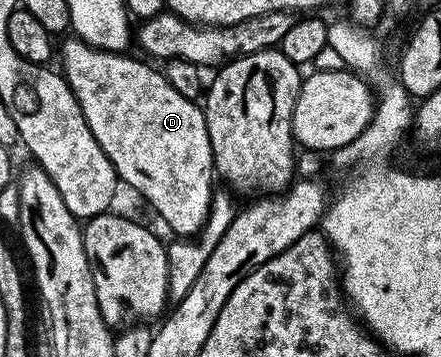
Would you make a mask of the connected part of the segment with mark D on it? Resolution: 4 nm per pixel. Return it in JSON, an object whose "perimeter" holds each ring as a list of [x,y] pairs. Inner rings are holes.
{"perimeter":[[[67,36],[62,39],[63,47],[58,47],[57,54],[63,57],[63,66],[61,73],[67,82],[71,85],[71,91],[77,96],[77,104],[81,104],[82,115],[85,116],[86,123],[89,124],[90,131],[93,132],[94,139],[100,144],[102,151],[108,156],[110,162],[115,168],[118,179],[131,186],[139,192],[150,204],[150,206],[159,214],[160,218],[174,231],[176,237],[194,237],[203,229],[207,222],[208,212],[211,210],[211,195],[214,193],[213,180],[215,181],[214,162],[212,160],[212,146],[209,144],[207,118],[203,114],[202,107],[191,98],[181,96],[179,92],[162,74],[160,69],[156,70],[135,59],[129,57],[129,54],[120,51],[98,50],[88,45],[81,39],[74,36]]]}

